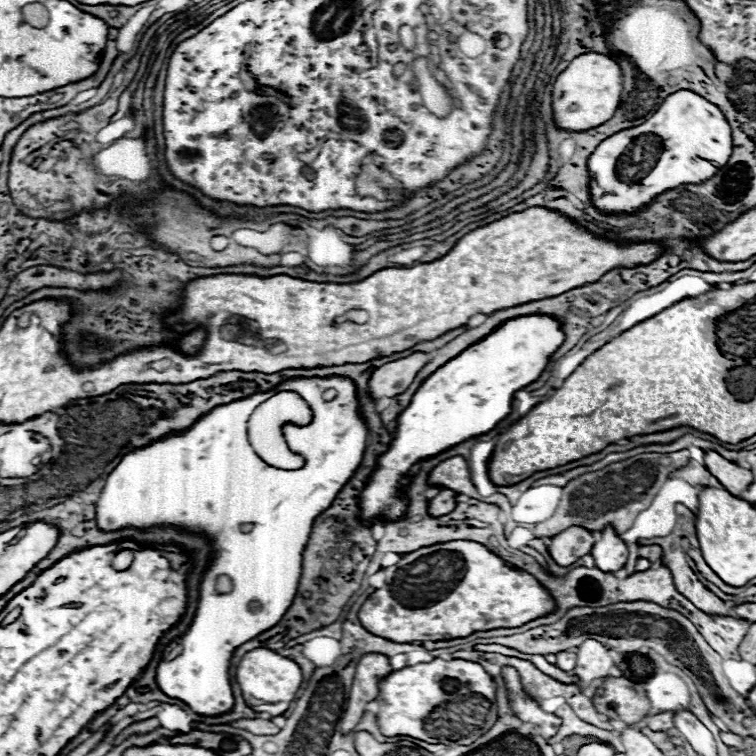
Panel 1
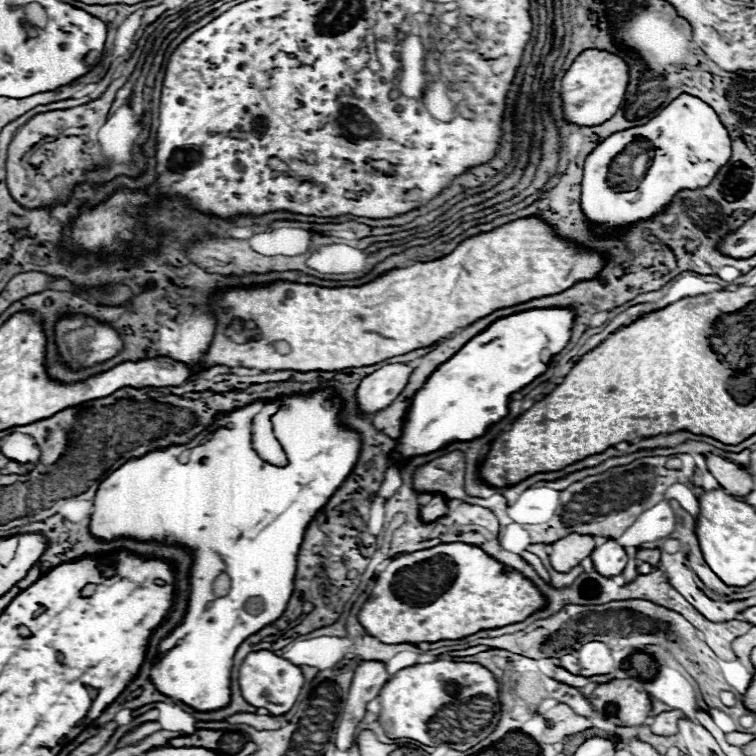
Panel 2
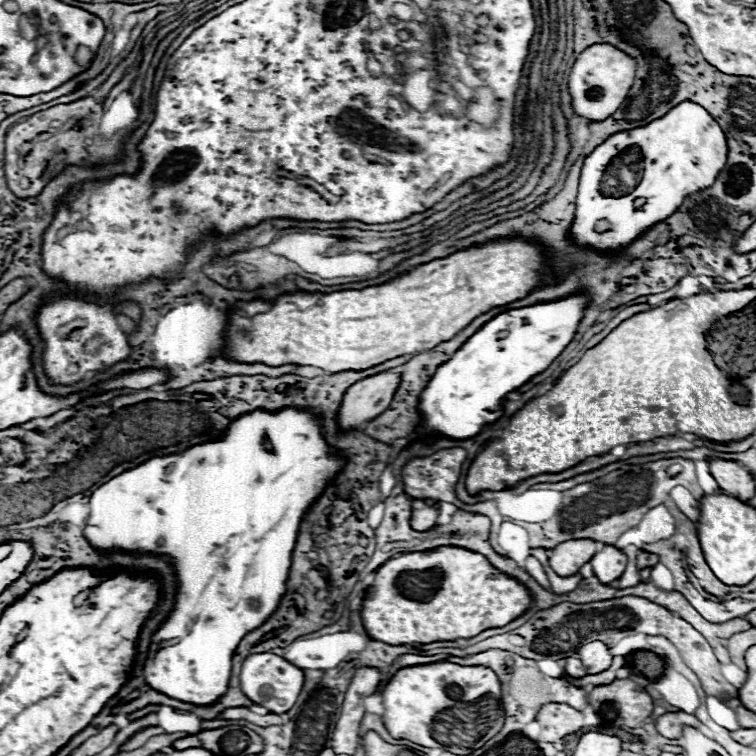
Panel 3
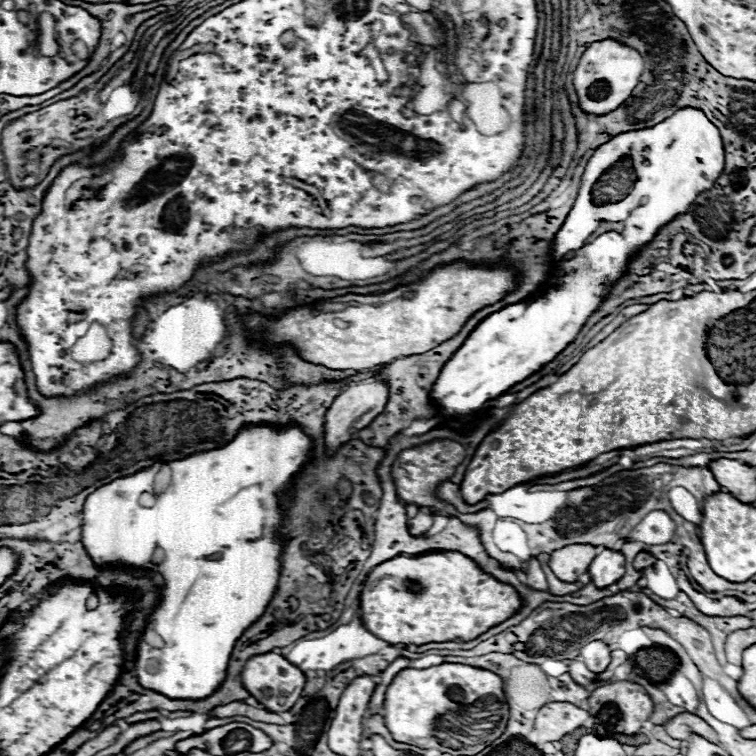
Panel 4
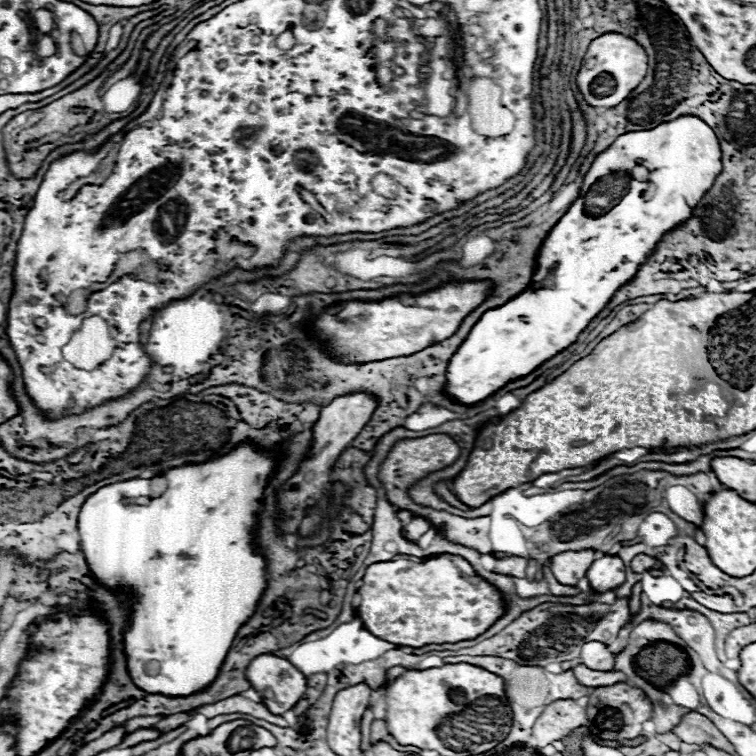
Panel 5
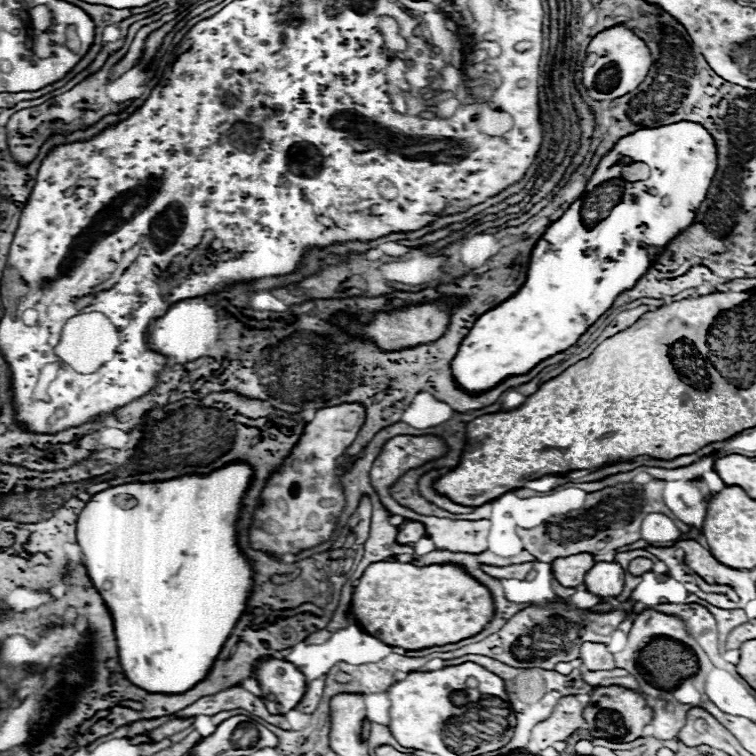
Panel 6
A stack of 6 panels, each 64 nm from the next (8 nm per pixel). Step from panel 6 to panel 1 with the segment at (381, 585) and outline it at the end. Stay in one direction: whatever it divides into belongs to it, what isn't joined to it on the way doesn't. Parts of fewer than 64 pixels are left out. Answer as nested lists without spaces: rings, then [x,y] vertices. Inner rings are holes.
[[[452,540],[404,554],[394,566],[384,568],[386,584],[362,604],[358,618],[368,632],[394,642],[454,640],[478,630],[516,628],[548,616],[556,604],[534,576],[514,568],[484,544]]]

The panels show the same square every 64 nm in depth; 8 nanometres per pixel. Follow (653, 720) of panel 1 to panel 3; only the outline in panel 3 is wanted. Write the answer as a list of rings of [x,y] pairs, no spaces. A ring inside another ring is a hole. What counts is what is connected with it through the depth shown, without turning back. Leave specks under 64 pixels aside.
[[[666,712],[662,716],[658,716],[654,720],[654,726],[658,730],[658,734],[666,736],[666,738],[680,738],[682,736],[682,726],[694,726],[698,730],[702,730],[702,722],[698,718],[694,718],[692,714],[686,712]]]

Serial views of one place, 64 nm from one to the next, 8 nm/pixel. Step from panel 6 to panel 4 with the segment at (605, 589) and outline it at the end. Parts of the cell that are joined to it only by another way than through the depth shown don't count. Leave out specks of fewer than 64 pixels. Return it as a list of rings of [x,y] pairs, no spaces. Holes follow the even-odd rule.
[[[604,548],[592,562],[590,562],[590,576],[592,576],[592,582],[598,586],[598,588],[606,588],[614,582],[618,582],[622,576],[624,576],[624,556],[622,552],[616,552],[616,550],[608,550]]]

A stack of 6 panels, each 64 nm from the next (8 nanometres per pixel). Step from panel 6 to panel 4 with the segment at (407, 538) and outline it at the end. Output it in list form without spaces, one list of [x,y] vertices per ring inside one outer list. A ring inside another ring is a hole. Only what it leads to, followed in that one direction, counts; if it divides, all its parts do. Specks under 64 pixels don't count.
[[[418,512],[414,518],[408,520],[408,532],[412,536],[422,536],[434,522],[434,514],[422,514]]]

